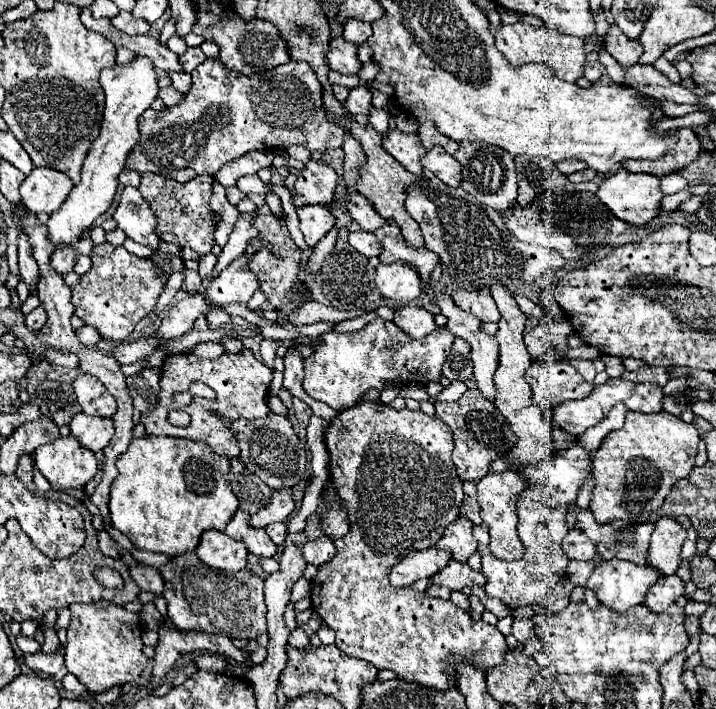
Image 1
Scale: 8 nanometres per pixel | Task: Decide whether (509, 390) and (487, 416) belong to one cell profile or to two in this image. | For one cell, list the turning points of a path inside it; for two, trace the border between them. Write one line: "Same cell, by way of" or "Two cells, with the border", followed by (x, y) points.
Two cells, with the border (494, 403), (497, 411), (505, 418), (505, 421), (509, 424), (517, 438), (514, 447), (509, 452), (506, 452), (505, 457)

